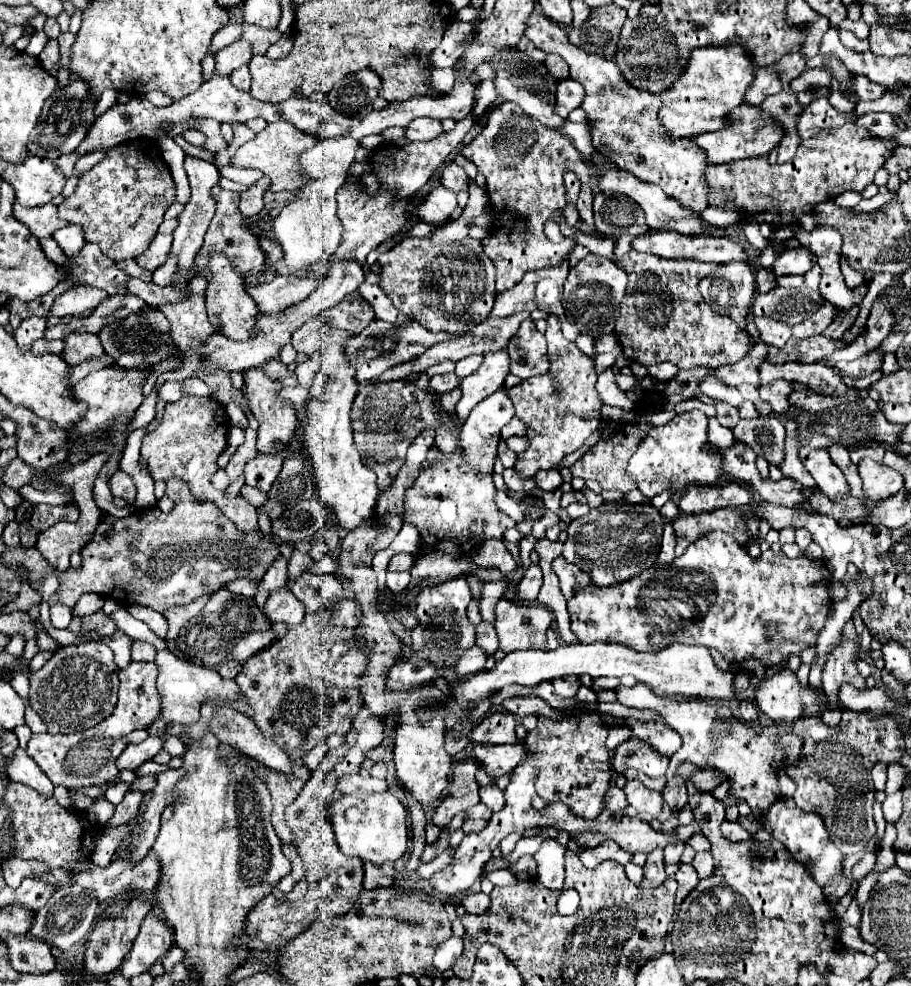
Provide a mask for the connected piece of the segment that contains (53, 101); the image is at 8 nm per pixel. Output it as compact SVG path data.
M75 74L69 76L69 84L67 86L59 86L55 88L55 92L45 100L43 104L43 112L41 118L31 134L31 142L27 144L27 150L31 156L43 156L43 158L59 158L61 154L73 152L77 150L77 146L83 142L83 138L87 136L89 128L95 122L95 100L91 96L91 90L87 90L89 86L85 82L81 82Z

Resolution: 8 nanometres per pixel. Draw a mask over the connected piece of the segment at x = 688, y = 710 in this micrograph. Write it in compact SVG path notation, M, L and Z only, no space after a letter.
M637 684L633 688L617 688L615 694L623 706L631 706L637 710L653 710L657 716L663 718L663 722L667 722L681 734L683 744L675 752L675 756L670 758L665 774L667 781L675 775L675 770L681 762L717 766L729 776L729 796L745 800L755 816L763 816L763 810L767 810L767 806L781 796L777 786L777 774L783 772L785 766L799 762L801 742L799 738L795 738L795 734L791 734L789 726L771 726L763 730L749 728L739 718L735 718L727 706L715 706L711 702L699 700L681 702L675 698L663 698L643 684Z

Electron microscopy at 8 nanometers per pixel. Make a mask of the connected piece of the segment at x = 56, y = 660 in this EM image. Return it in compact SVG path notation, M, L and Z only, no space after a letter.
M101 642L59 648L39 672L29 676L31 708L41 716L41 720L47 726L47 732L51 732L51 734L73 734L73 732L91 728L91 726L99 724L101 720L105 720L117 704L117 688L119 688L117 672L119 672L119 668L113 662L113 652Z

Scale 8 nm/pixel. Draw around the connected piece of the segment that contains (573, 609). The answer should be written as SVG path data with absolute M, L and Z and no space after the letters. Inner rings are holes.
M715 532L687 546L685 554L667 566L657 564L617 586L601 588L591 584L579 588L575 598L567 602L567 608L571 614L571 630L583 644L601 640L623 644L637 652L659 652L671 642L703 644L707 648L717 648L727 662L743 662L755 656L771 668L791 654L801 654L801 650L815 646L819 636L817 628L821 628L831 610L829 582L831 574L821 560L811 560L807 556L787 558L783 552L773 550L763 552L759 558L751 558L731 534Z

